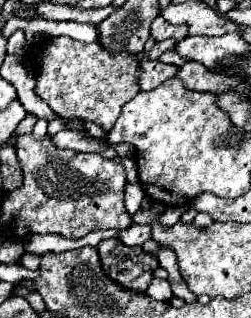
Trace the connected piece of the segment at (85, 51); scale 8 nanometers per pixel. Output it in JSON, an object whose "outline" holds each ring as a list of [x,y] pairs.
{"outline":[[[52,37],[46,43],[42,43],[40,53],[40,67],[36,67],[36,93],[40,99],[44,99],[50,109],[66,119],[88,119],[94,121],[108,133],[112,125],[116,123],[122,107],[140,91],[136,77],[140,73],[138,59],[128,53],[108,53],[100,43],[80,43],[70,37]]]}

